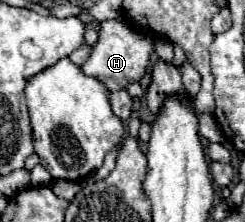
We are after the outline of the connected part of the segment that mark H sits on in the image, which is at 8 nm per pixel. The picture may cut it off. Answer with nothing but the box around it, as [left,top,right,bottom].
[81,19,153,91]

